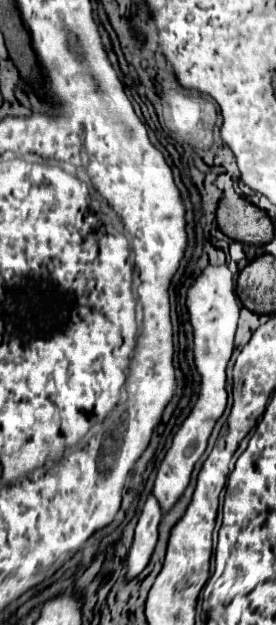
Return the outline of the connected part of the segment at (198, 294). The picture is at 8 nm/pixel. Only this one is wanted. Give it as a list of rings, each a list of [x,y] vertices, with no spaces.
[[[206,266],[186,294],[186,308],[190,314],[190,324],[194,328],[194,364],[200,374],[200,394],[190,412],[190,416],[176,430],[172,444],[158,468],[154,482],[154,496],[160,500],[164,512],[168,512],[174,502],[182,496],[190,482],[192,468],[196,460],[204,454],[208,436],[226,408],[226,364],[234,348],[234,332],[240,312],[240,302],[234,292],[234,280],[228,266]]]

